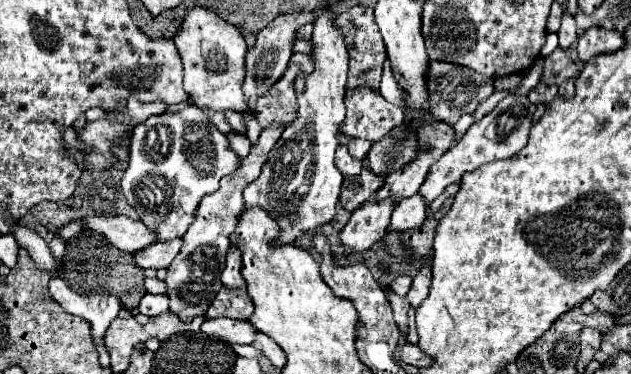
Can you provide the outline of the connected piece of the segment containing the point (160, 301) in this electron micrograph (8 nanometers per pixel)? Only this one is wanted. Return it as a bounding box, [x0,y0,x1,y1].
[138,294,168,316]

